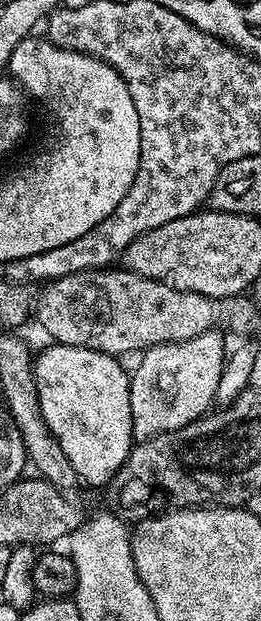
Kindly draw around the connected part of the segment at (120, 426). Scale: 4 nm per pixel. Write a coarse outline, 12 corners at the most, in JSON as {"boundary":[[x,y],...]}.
{"boundary":[[49,343],[38,406],[77,477],[111,485],[132,453],[117,357]]}

